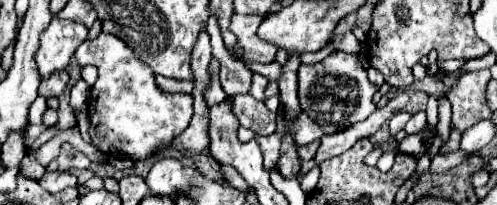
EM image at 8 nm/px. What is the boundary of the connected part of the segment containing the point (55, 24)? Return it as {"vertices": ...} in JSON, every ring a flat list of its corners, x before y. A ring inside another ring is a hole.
{"vertices":[[52,17,48,29,40,33,40,49,36,53,36,65,42,77,50,77,52,71,66,69,70,57,88,37,88,29,84,23,64,21]]}

